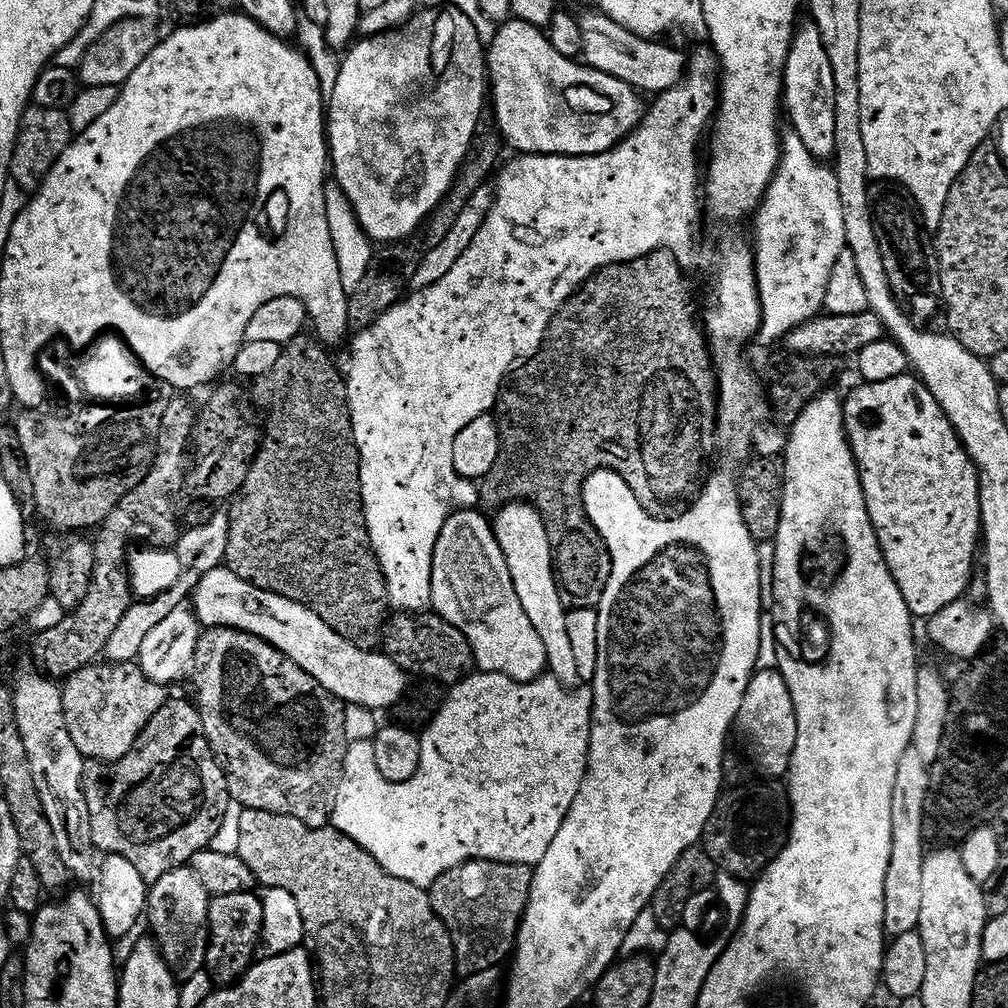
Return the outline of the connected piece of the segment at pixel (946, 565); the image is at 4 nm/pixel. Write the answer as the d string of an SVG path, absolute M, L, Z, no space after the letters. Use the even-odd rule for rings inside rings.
M905 374L898 378L890 378L886 382L868 384L856 392L856 396L847 397L844 400L844 428L848 432L848 441L852 447L852 453L856 459L856 465L860 471L862 490L866 498L866 510L872 519L872 525L876 527L876 537L880 543L880 549L884 555L884 565L890 570L898 590L902 590L902 598L906 606L912 612L913 617L929 618L940 610L954 603L955 600L965 599L970 585L974 580L972 567L978 564L978 549L982 544L982 517L980 514L980 476L976 472L976 463L968 457L968 451L952 429L952 424L946 418L942 406L934 398L934 394L924 385L924 381L912 374ZM928 504L953 504L956 508L928 508Z

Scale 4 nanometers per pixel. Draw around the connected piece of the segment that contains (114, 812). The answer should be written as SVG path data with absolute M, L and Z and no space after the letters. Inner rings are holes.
M169 699L137 738L132 752L109 768L112 769L104 776L105 784L92 779L86 784L87 794L91 797L89 814L93 842L101 853L126 858L151 885L158 882L162 874L191 865L194 854L209 847L222 826L232 799L227 772L209 746L200 710L195 703Z

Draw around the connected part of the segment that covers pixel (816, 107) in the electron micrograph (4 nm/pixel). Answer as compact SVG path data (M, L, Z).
M815 23L797 27L796 36L792 39L792 49L788 55L788 65L784 67L784 95L782 97L786 116L792 119L791 131L819 160L828 162L836 155L836 130L834 126L834 66L830 66L830 54L826 54L826 46L822 42L822 34Z

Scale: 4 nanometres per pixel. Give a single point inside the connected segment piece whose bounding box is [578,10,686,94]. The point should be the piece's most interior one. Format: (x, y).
(643, 63)

